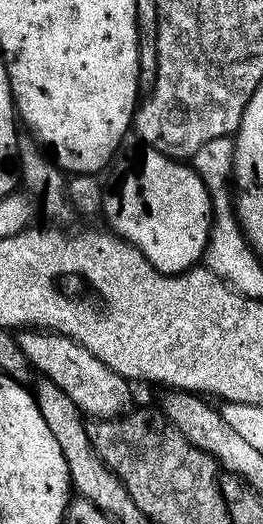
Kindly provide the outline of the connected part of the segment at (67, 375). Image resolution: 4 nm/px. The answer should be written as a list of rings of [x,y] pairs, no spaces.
[[[24,329],[16,335],[22,353],[26,353],[28,362],[45,378],[52,380],[59,389],[65,391],[66,396],[80,407],[85,416],[116,417],[125,410],[124,387],[126,380],[110,365],[103,363],[90,349],[86,349],[78,341],[60,335],[56,331],[43,329]]]

